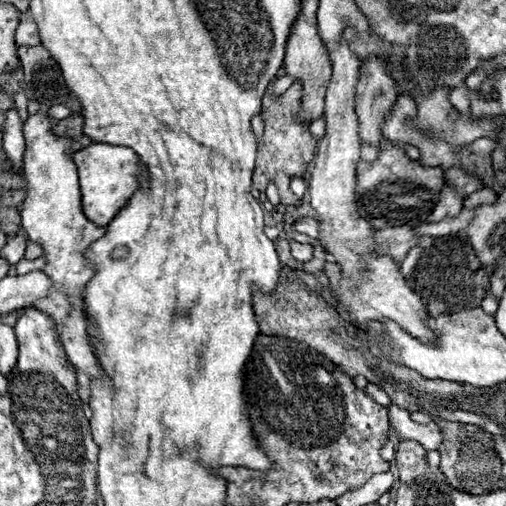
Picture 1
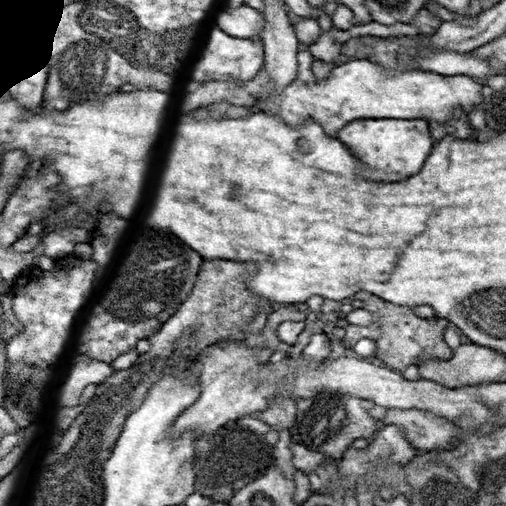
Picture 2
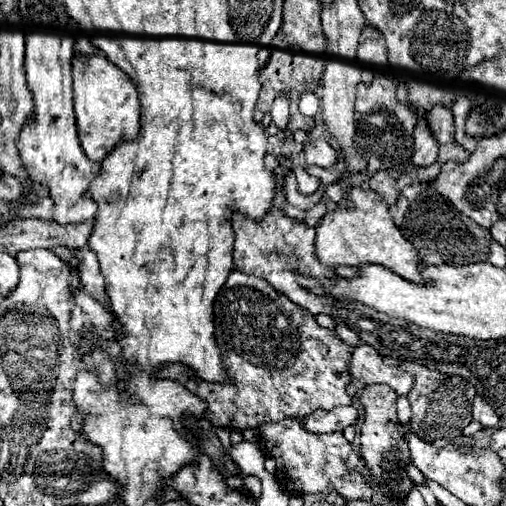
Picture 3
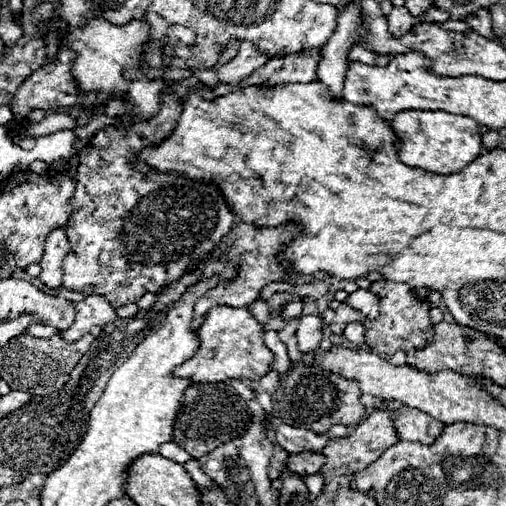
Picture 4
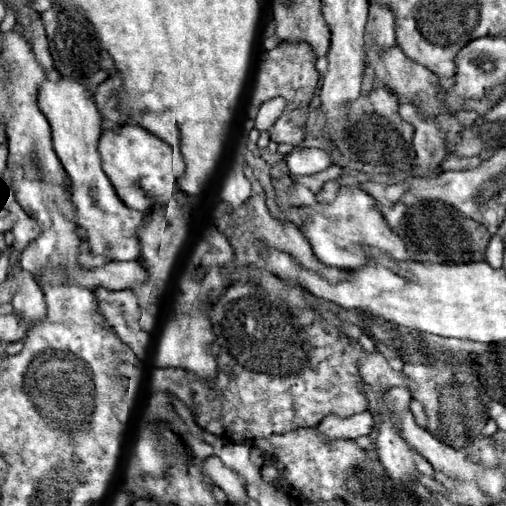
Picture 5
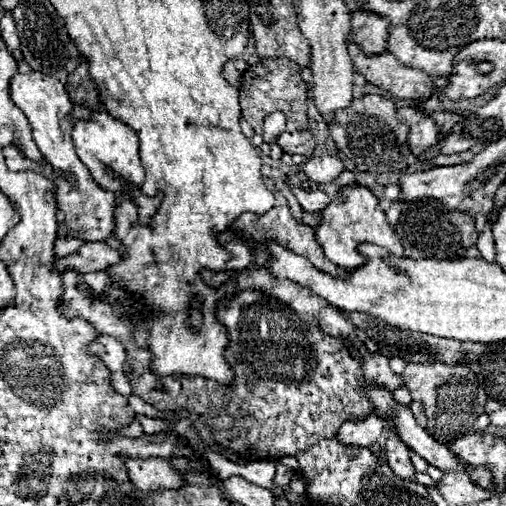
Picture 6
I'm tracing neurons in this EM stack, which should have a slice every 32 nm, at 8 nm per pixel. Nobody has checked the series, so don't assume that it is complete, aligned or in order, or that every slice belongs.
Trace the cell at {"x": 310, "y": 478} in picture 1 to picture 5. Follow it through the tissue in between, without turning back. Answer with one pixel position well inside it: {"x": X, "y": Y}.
{"x": 281, "y": 371}

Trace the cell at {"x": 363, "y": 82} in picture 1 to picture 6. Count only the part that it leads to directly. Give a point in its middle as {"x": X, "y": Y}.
{"x": 370, "y": 31}

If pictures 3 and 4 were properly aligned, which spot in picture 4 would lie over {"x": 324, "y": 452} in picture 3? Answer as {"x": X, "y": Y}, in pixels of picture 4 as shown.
{"x": 26, "y": 233}

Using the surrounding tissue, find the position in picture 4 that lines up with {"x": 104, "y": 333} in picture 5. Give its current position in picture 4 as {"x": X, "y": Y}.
{"x": 280, "y": 47}

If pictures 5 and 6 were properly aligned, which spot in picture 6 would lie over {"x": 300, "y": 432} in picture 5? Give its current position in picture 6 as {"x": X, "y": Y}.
{"x": 321, "y": 445}

